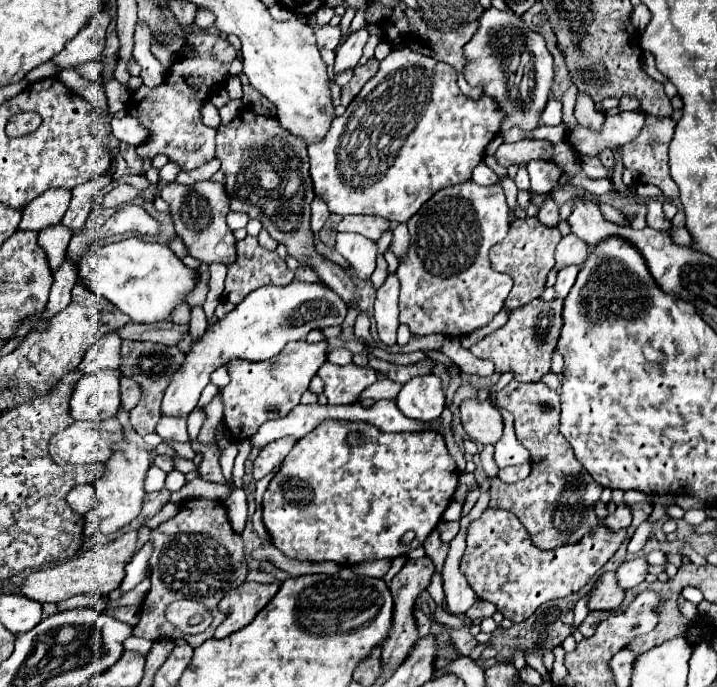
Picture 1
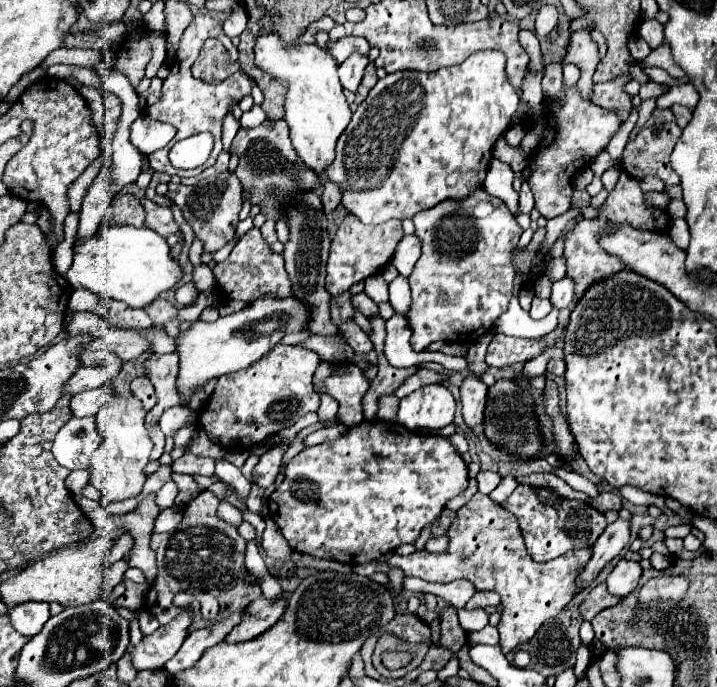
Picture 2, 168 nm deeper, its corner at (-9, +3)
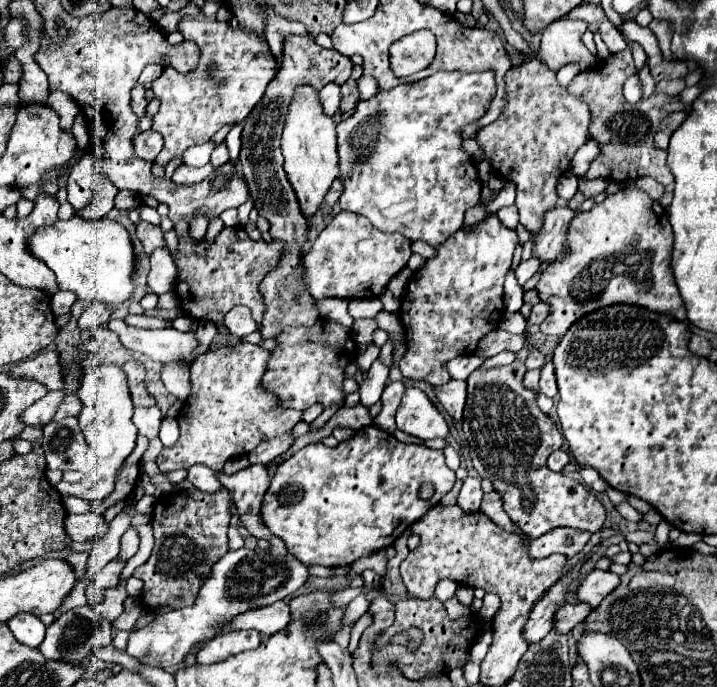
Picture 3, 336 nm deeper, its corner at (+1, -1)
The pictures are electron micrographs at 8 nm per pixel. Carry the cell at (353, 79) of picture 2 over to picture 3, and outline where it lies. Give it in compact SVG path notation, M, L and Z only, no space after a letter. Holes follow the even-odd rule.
M326 84L320 90L320 102L328 114L334 114L338 110L340 100L342 100L342 86L340 84Z

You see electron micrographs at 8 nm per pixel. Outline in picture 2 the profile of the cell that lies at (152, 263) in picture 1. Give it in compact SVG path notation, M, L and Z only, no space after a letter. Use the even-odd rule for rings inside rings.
M108 226L88 240L76 238L72 250L74 262L64 276L72 288L86 288L102 298L126 302L132 308L144 308L162 292L178 286L182 278L180 264L170 258L170 246L150 228Z

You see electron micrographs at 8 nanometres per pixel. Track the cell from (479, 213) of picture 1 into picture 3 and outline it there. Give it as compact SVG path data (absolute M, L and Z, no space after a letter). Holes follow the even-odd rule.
M486 214L486 218L480 224L460 228L458 232L454 232L454 236L450 236L450 240L442 244L442 248L436 248L434 260L426 260L426 264L418 272L414 272L406 296L400 300L400 320L406 330L406 346L408 346L406 358L400 360L400 370L406 378L426 380L434 386L446 384L450 380L450 374L444 372L442 364L456 356L472 354L476 350L478 340L486 336L490 330L500 326L504 314L502 284L512 264L516 244L518 244L516 232L502 226L496 214Z

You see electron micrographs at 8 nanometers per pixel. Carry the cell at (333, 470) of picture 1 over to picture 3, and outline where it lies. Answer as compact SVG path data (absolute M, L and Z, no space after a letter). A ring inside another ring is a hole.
M372 424L368 428L360 428L350 440L344 440L334 448L320 442L308 444L284 460L272 476L272 484L264 496L262 520L272 534L286 542L290 554L302 564L320 564L328 568L350 566L372 552L392 546L404 530L408 530L452 490L454 482L456 474L446 466L442 450L432 450L424 444L398 442L390 432ZM424 482L434 486L434 496L430 500L422 500L418 496Z

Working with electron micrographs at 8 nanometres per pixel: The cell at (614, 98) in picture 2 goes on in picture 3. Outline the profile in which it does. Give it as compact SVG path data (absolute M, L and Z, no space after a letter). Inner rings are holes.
M626 48L618 54L612 54L608 60L600 62L596 68L588 72L580 72L570 82L570 94L584 100L592 112L592 126L590 136L600 142L600 156L590 164L586 178L610 178L614 182L630 182L640 176L652 176L660 184L668 186L674 176L666 166L666 150L654 146L656 128L668 114L676 110L688 110L678 98L670 98L666 94L652 94L650 100L628 104L622 96L624 76L608 72L624 72L624 64L634 62L632 50Z

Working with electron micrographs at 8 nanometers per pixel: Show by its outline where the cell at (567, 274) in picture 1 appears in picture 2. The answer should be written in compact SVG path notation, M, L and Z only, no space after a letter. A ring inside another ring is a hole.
M562 278L562 280L558 280L556 284L552 284L552 294L550 294L550 304L554 306L554 308L568 308L570 304L572 304L572 296L574 296L574 292L572 292L572 280L568 280L568 278Z

